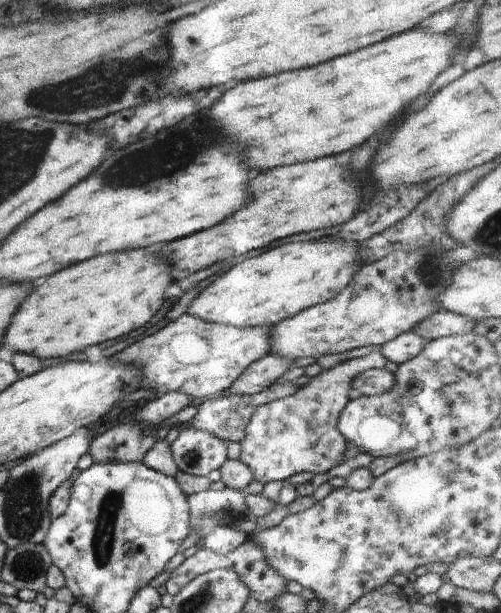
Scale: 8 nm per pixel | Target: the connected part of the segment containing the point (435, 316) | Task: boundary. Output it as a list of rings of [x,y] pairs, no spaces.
[[[439,309],[425,317],[411,330],[427,341],[433,341],[445,336],[473,331],[474,324],[480,319],[469,319],[456,313]]]

